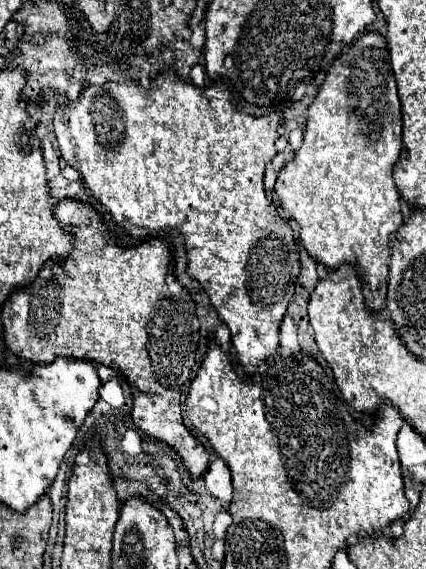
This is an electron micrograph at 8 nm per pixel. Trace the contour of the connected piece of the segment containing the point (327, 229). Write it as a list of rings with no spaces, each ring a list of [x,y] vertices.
[[[366,33],[360,39],[356,39],[342,55],[338,55],[338,59],[332,63],[332,67],[326,73],[324,83],[318,89],[316,99],[310,103],[308,107],[308,121],[306,121],[306,133],[304,133],[304,143],[302,147],[290,157],[290,161],[282,167],[282,171],[278,173],[276,185],[274,185],[274,193],[278,195],[278,203],[280,207],[290,215],[290,219],[294,219],[300,225],[300,241],[304,245],[304,249],[308,251],[308,255],[322,263],[328,271],[336,271],[342,265],[352,265],[358,271],[360,283],[362,283],[362,295],[364,295],[364,305],[368,311],[378,313],[384,305],[386,299],[386,285],[388,285],[388,259],[390,259],[390,243],[398,231],[398,227],[402,225],[402,211],[400,211],[400,201],[398,201],[398,191],[396,185],[392,181],[392,173],[394,173],[394,165],[398,163],[402,151],[402,121],[400,121],[400,101],[396,95],[396,81],[394,81],[394,73],[390,67],[390,55],[386,49],[386,41],[382,35],[376,33]]]

